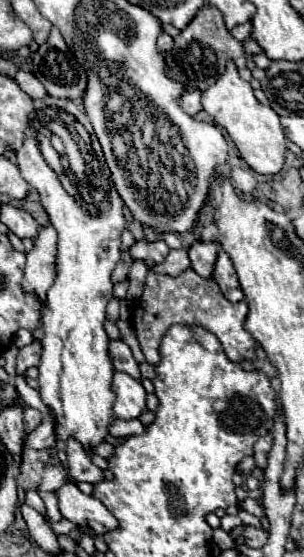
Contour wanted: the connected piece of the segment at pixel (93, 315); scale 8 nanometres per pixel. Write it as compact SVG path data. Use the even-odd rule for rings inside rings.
M47 95L34 101L34 108L57 107L72 114L90 134L94 154L97 155L101 168L107 173L106 190L94 190L86 198L86 204L78 204L70 196L56 172L46 164L40 154L38 140L25 137L24 144L16 150L18 168L22 178L34 186L40 194L40 200L50 216L52 226L58 232L58 276L54 286L48 290L48 300L42 314L42 356L38 364L38 392L42 402L54 414L54 434L56 440L66 444L68 438L78 440L86 452L96 448L108 434L112 416L112 402L116 394L112 390L112 362L108 358L108 336L104 332L106 306L112 298L110 274L120 260L120 234L124 230L124 202L111 183L110 171L106 164L100 143L93 127L82 110L82 106L68 99L57 99Z

